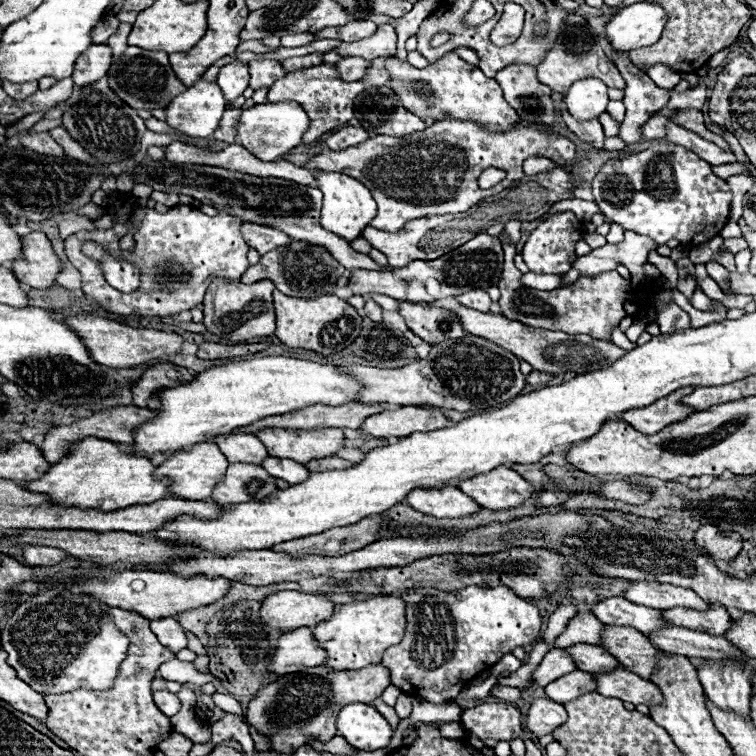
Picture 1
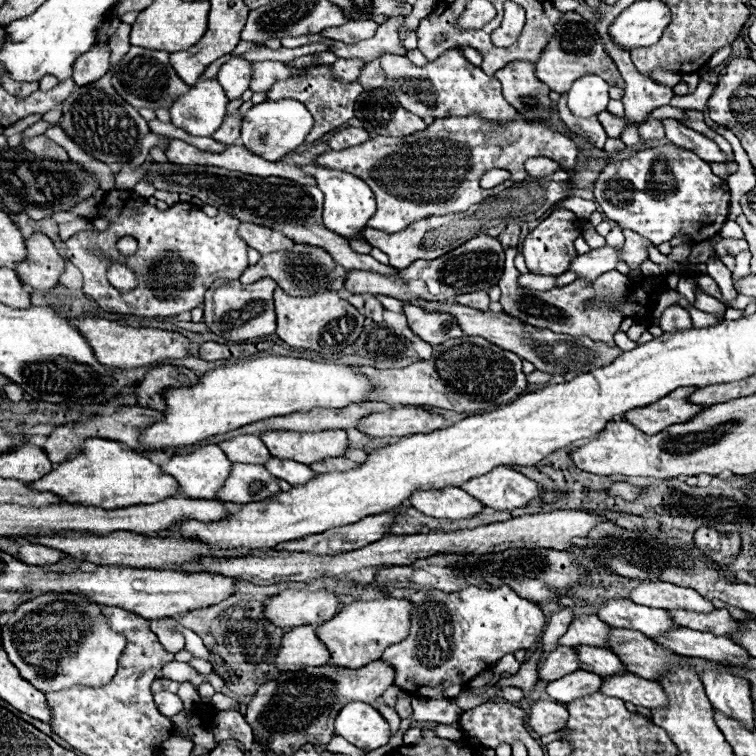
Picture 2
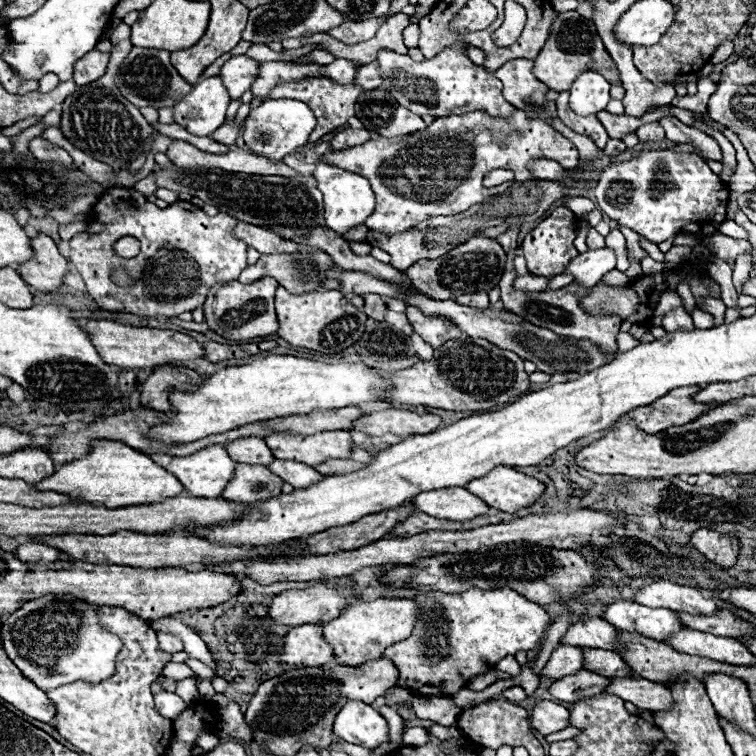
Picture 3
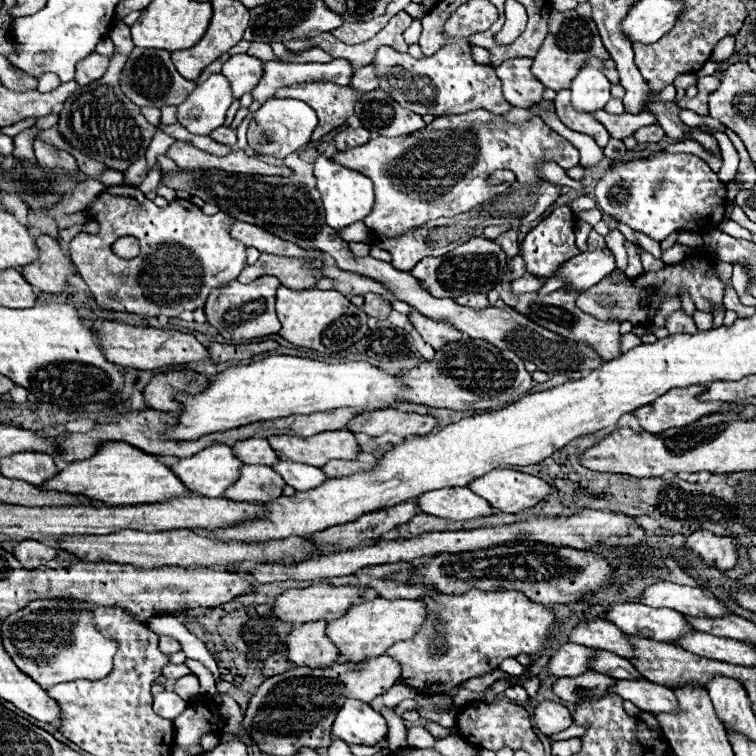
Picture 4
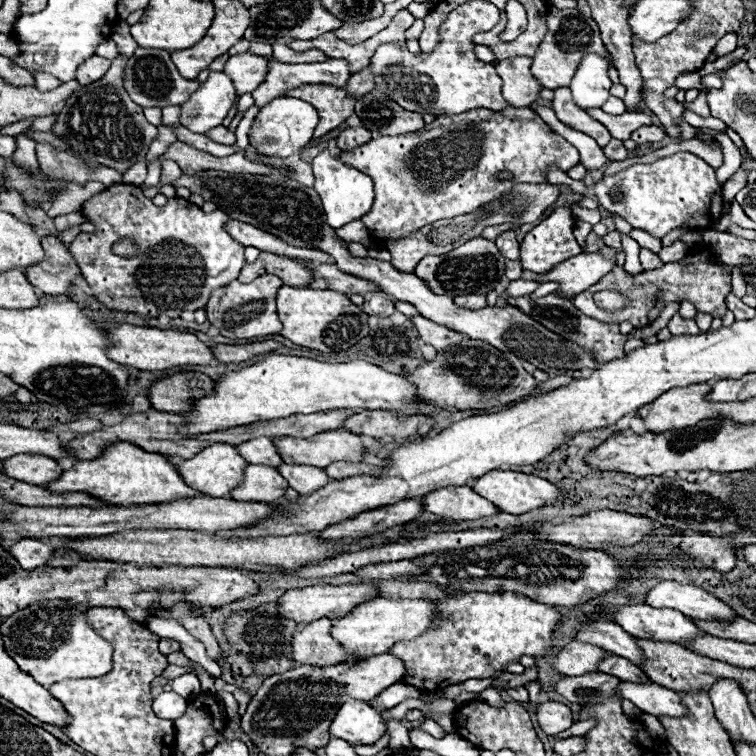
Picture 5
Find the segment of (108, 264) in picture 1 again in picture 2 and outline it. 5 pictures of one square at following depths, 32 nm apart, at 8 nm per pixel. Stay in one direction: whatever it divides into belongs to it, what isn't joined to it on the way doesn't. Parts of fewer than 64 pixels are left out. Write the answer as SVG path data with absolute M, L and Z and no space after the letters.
M110 266L108 268L108 280L112 282L112 286L120 288L120 290L132 290L136 286L136 276L132 274L132 270L128 266Z

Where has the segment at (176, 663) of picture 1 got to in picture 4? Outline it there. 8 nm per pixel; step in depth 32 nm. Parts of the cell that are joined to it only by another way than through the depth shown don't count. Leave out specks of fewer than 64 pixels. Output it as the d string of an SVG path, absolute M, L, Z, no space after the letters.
M168 664L164 668L164 672L162 672L162 676L170 678L170 680L178 680L178 678L182 678L186 674L190 674L190 668L184 666L184 664Z

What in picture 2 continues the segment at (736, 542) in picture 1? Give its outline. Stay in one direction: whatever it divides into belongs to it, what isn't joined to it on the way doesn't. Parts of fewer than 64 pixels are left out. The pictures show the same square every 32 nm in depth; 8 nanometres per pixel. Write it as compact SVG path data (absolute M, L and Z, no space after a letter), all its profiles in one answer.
M702 526L700 530L694 532L694 544L706 554L706 558L710 558L716 564L726 564L732 556L740 552L742 546L738 534L716 532L714 528L708 526Z

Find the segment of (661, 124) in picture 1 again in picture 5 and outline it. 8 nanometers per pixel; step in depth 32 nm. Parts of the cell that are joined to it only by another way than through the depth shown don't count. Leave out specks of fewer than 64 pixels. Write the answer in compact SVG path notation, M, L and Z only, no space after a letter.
M642 126L640 130L632 132L632 140L638 144L648 144L648 142L660 142L666 136L666 132L660 126Z

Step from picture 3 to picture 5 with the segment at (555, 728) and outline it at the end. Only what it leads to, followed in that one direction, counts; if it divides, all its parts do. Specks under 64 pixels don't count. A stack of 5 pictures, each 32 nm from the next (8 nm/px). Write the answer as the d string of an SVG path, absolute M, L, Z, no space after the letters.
M542 702L536 710L536 720L540 724L540 728L548 734L548 736L554 736L554 734L560 734L564 730L568 730L574 722L572 718L572 710L566 706L566 704L560 704L560 702Z

